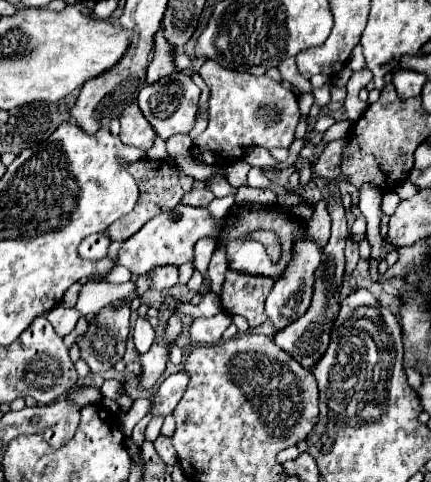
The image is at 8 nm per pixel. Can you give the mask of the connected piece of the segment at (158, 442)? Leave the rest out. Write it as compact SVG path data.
M159 435L159 437L153 441L153 445L155 445L159 457L161 457L167 465L175 465L175 463L177 463L177 451L175 451L175 447L171 445L171 439L169 439L169 437Z

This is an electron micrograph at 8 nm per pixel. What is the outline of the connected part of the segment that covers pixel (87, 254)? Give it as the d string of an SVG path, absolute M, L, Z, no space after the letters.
M95 233L95 235L85 237L81 241L81 245L77 247L77 253L89 261L97 261L97 259L103 259L107 255L109 243L111 243L111 239L107 233Z

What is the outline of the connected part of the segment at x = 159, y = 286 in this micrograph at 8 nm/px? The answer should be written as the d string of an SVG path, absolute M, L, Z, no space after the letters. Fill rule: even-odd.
M157 267L157 269L151 269L151 271L147 273L147 277L149 277L149 281L151 281L151 283L149 283L151 289L163 291L163 289L169 289L169 287L173 287L173 285L177 283L179 273L177 273L175 267Z

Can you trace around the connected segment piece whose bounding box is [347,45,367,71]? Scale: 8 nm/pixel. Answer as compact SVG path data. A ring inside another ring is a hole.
M357 45L355 49L353 49L353 55L349 57L349 63L347 63L353 71L361 71L361 69L365 69L367 65L365 65L365 59L363 59L363 53L361 53L361 47Z

